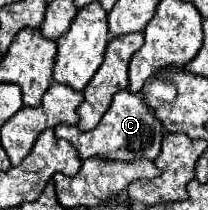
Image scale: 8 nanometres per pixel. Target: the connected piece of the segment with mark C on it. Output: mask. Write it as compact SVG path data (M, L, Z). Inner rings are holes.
M122 89L114 95L112 105L100 119L100 123L92 131L80 131L76 125L58 125L56 137L70 141L80 159L88 157L106 157L106 159L120 159L120 161L136 161L136 159L150 159L154 161L160 153L162 145L162 123L154 117L154 111L144 105L142 93L130 93L128 89Z

